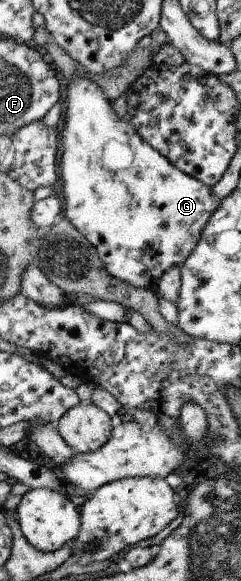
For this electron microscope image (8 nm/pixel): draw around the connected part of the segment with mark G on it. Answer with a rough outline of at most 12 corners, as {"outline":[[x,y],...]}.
{"outline":[[68,83],[64,217],[157,290],[220,201]]}

